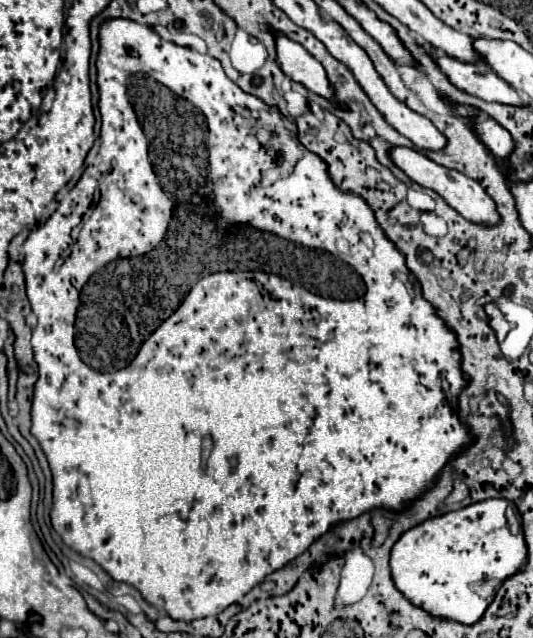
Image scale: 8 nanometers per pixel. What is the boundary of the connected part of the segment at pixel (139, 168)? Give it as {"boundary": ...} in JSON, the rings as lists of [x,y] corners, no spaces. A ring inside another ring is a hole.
{"boundary":[[[111,18],[99,26],[99,54],[97,54],[95,66],[97,66],[97,88],[99,88],[99,112],[101,112],[99,152],[93,164],[85,168],[75,188],[69,194],[65,194],[65,198],[59,202],[59,208],[55,210],[55,214],[41,228],[33,230],[23,244],[23,256],[25,256],[23,272],[25,272],[25,284],[27,284],[27,298],[37,316],[37,326],[33,330],[31,344],[33,344],[35,360],[39,364],[39,380],[35,384],[35,394],[33,394],[31,434],[39,440],[41,448],[45,446],[45,456],[47,456],[47,462],[53,474],[51,524],[55,532],[63,538],[63,542],[75,552],[79,552],[81,556],[93,558],[113,580],[135,586],[149,604],[157,608],[163,606],[173,620],[189,622],[195,618],[219,614],[221,610],[225,610],[225,606],[241,600],[267,574],[271,574],[273,570],[279,570],[289,560],[293,560],[297,554],[303,554],[313,540],[317,540],[321,534],[325,534],[325,530],[329,530],[333,522],[341,522],[345,518],[351,520],[363,514],[365,510],[371,510],[373,506],[401,510],[405,502],[429,490],[441,466],[445,466],[445,462],[449,462],[449,458],[453,458],[457,450],[463,450],[473,440],[469,430],[465,430],[465,426],[457,422],[457,414],[455,414],[457,394],[465,386],[465,380],[459,368],[461,356],[457,354],[455,334],[445,326],[445,322],[441,322],[441,318],[437,318],[437,314],[433,314],[433,308],[429,306],[429,302],[411,294],[407,286],[409,270],[405,268],[405,258],[385,238],[385,234],[377,230],[377,222],[373,218],[373,212],[369,212],[369,206],[365,206],[365,200],[357,198],[355,194],[345,194],[337,190],[325,174],[325,164],[309,152],[299,162],[301,174],[295,174],[294,168],[298,160],[303,157],[304,147],[294,133],[285,129],[282,115],[278,110],[273,110],[273,113],[262,111],[256,119],[258,142],[266,150],[272,148],[277,154],[281,153],[284,158],[281,165],[276,165],[264,172],[264,182],[260,182],[260,185],[267,186],[267,188],[259,188],[259,172],[269,168],[275,156],[273,152],[271,154],[263,152],[263,148],[255,142],[253,116],[257,116],[259,110],[269,110],[269,108],[259,98],[245,94],[235,82],[231,82],[215,58],[207,54],[199,54],[193,48],[183,48],[173,42],[167,42],[161,36],[157,36],[149,26],[143,26],[139,22],[133,22],[127,18]],[[173,96],[183,96],[187,100],[173,98]],[[187,102],[193,102],[199,108],[207,124],[203,116],[199,114],[187,116]],[[157,180],[161,182],[167,194],[169,192],[201,194],[201,190],[209,190],[211,186],[209,204],[215,208],[217,220],[221,224],[249,226],[255,230],[263,228],[263,234],[267,236],[253,236],[253,242],[255,242],[253,244],[253,268],[243,268],[243,272],[213,274],[215,270],[213,250],[197,250],[197,246],[189,246],[187,250],[183,246],[161,246],[161,241],[165,237],[167,226],[173,216],[175,202],[161,190]],[[77,226],[81,230],[73,242],[71,232]],[[339,238],[345,238],[349,242],[349,254],[337,250]],[[337,288],[361,288],[361,290],[365,288],[365,294],[357,294],[357,298],[337,298]],[[159,300],[169,300],[169,308],[167,306],[163,308]],[[115,360],[117,364],[125,362],[125,366],[121,366],[121,370],[109,370],[109,364]],[[205,434],[213,438],[215,448],[208,458],[207,470],[203,472],[201,470],[201,438]],[[233,454],[237,456],[235,472],[231,472],[231,466],[229,466],[229,458]],[[55,480],[57,480],[57,520],[55,520]]]}

